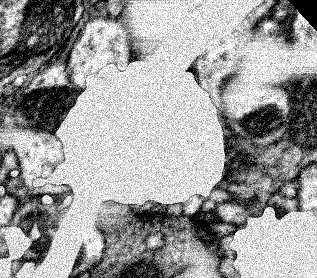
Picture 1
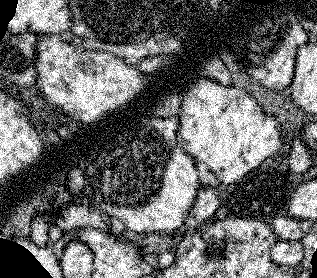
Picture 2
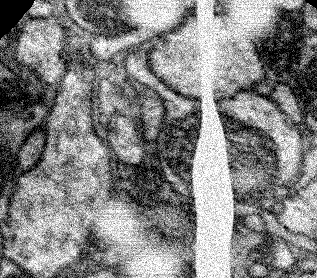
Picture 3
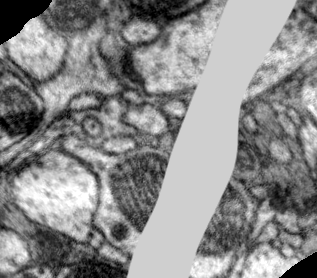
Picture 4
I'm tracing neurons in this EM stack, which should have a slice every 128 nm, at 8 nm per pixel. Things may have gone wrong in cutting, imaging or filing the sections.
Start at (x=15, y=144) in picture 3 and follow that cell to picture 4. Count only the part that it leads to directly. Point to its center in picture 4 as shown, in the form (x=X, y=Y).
(x=85, y=67)

